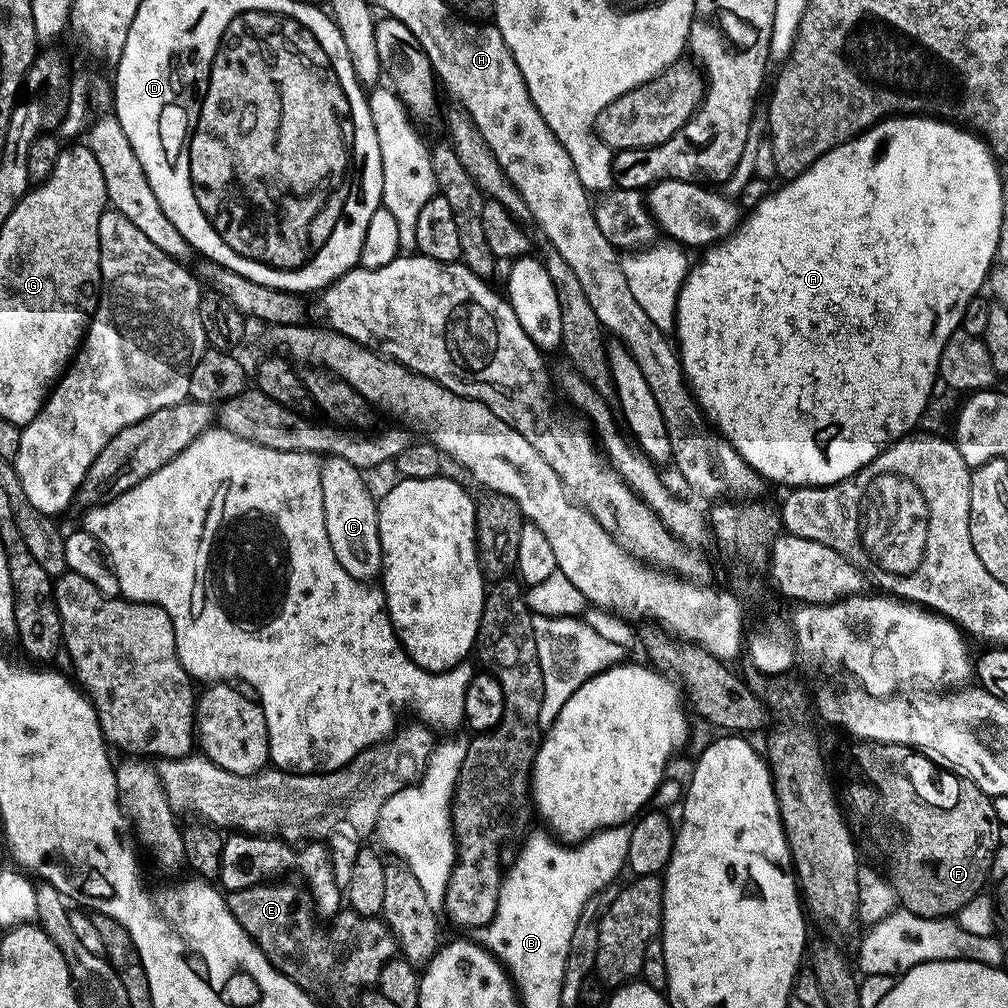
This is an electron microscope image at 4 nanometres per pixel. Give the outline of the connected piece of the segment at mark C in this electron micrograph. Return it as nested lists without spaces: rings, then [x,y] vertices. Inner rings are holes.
[[[328,458],[320,466],[320,485],[322,486],[322,502],[324,503],[324,521],[326,534],[330,538],[330,546],[334,550],[334,558],[342,562],[342,570],[350,574],[350,578],[361,582],[372,582],[381,575],[384,557],[380,555],[380,535],[378,534],[378,504],[368,493],[364,485],[361,469],[350,462]]]

